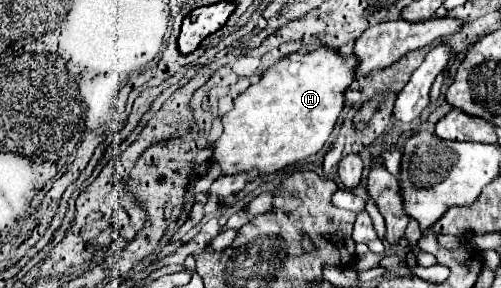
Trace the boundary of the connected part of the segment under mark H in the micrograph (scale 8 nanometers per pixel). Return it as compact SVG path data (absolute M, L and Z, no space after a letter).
M321 47L307 55L293 53L279 61L277 65L269 67L265 75L259 79L259 83L251 85L247 91L235 97L233 109L221 115L223 135L213 143L211 163L221 167L221 175L237 175L251 171L257 171L259 175L269 175L295 161L319 153L343 109L343 93L355 79L353 73L355 65L357 65L355 57L343 59L337 51Z

